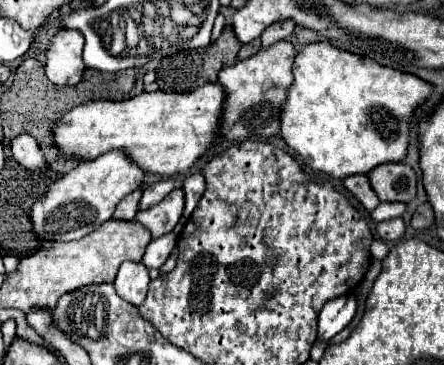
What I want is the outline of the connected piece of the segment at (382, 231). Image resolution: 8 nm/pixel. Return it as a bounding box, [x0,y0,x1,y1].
[376,217,404,241]

